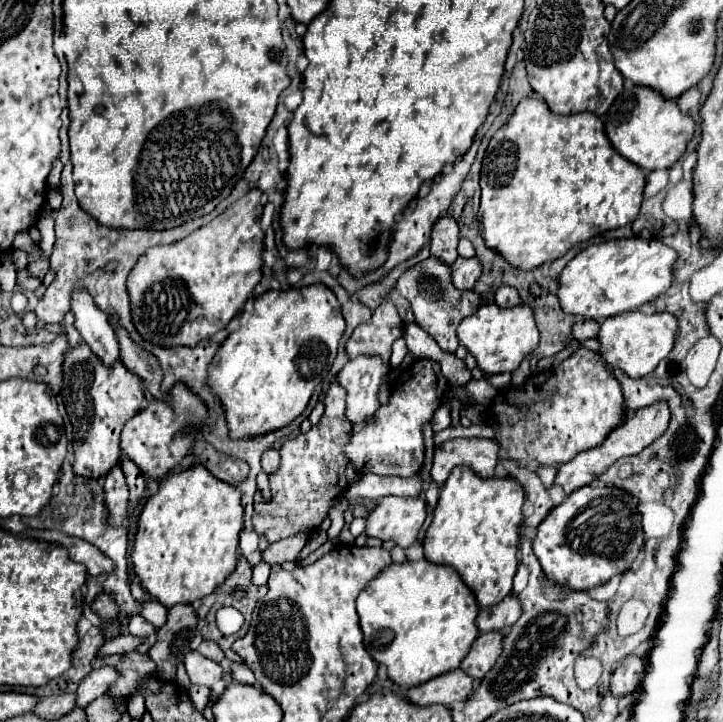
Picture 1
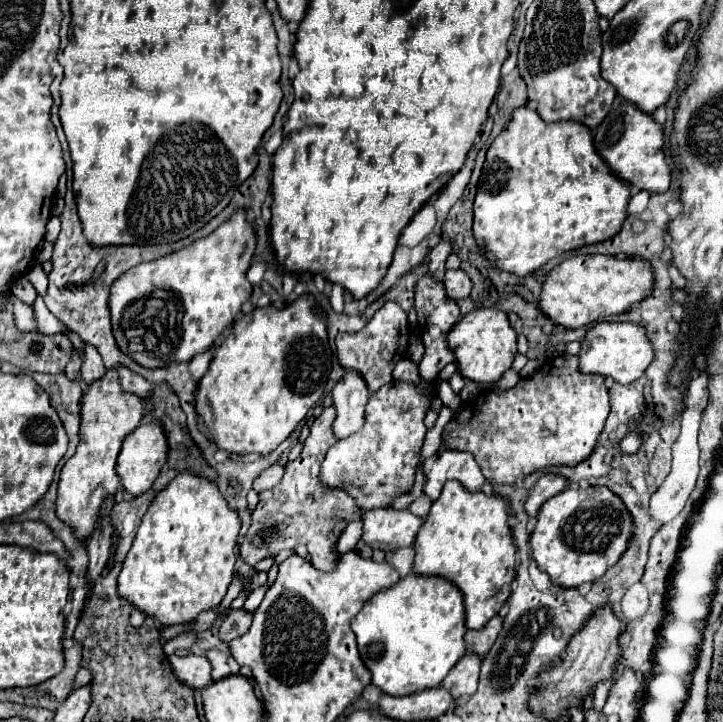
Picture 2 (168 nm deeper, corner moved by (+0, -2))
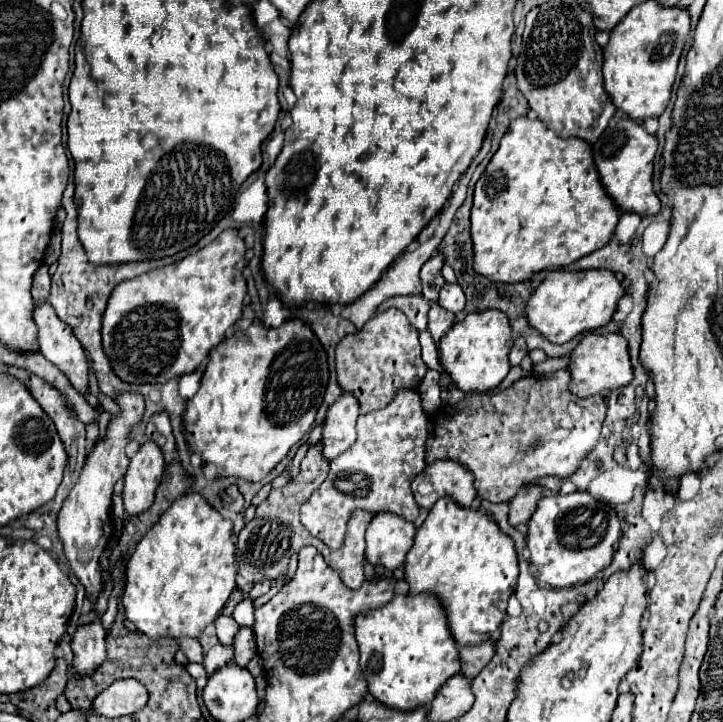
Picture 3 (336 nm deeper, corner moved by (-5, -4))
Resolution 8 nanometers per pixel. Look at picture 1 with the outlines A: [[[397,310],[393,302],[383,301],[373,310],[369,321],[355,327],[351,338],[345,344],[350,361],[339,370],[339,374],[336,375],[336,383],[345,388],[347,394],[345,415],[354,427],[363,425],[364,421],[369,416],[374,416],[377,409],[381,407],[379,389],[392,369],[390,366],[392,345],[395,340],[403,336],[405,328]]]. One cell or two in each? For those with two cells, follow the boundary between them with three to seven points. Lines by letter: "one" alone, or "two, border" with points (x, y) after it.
A: two, border (350, 359), (363, 353), (376, 353), (389, 362)

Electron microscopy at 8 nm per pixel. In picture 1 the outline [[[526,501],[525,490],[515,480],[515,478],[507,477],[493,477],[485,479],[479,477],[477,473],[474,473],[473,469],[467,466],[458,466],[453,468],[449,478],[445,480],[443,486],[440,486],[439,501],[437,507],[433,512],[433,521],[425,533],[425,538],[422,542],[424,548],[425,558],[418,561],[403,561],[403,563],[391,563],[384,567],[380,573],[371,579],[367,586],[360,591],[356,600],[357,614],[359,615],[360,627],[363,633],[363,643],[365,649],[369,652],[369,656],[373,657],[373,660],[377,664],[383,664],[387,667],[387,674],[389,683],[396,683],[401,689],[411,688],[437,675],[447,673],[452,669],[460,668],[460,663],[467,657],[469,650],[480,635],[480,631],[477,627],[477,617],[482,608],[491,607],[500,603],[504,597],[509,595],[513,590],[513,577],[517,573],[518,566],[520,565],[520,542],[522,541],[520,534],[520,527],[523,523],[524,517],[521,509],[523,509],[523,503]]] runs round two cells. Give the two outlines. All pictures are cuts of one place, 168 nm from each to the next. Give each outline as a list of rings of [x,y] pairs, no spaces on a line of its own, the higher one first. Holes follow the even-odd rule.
[[[467,466],[453,468],[440,486],[433,521],[422,542],[425,558],[431,563],[453,567],[477,598],[480,608],[500,603],[513,590],[513,577],[520,565],[521,509],[525,490],[515,478],[485,479]]]
[[[427,558],[405,560],[384,567],[360,591],[356,609],[365,649],[377,664],[387,667],[387,681],[396,683],[401,689],[421,685],[437,675],[460,668],[461,661],[467,657],[473,642],[480,635],[476,620],[481,608],[474,593],[453,567],[431,563]]]

